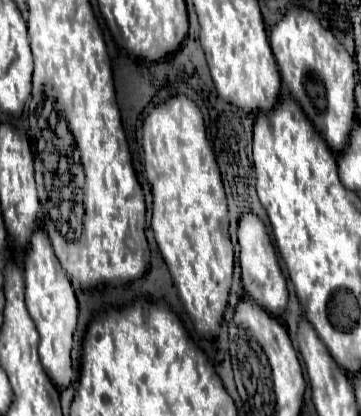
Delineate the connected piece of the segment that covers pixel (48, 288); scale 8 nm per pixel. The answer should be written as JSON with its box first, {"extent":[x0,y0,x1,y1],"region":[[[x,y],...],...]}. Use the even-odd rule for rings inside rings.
{"extent":[24,230,78,388],"region":[[[34,230],[32,234],[32,248],[24,260],[24,282],[26,282],[26,308],[30,318],[36,324],[36,330],[40,334],[40,362],[50,376],[50,380],[58,388],[70,386],[72,376],[72,334],[76,330],[78,322],[78,302],[72,290],[70,280],[66,278],[66,272],[56,260],[56,254],[52,250],[52,244],[44,230]]]}

